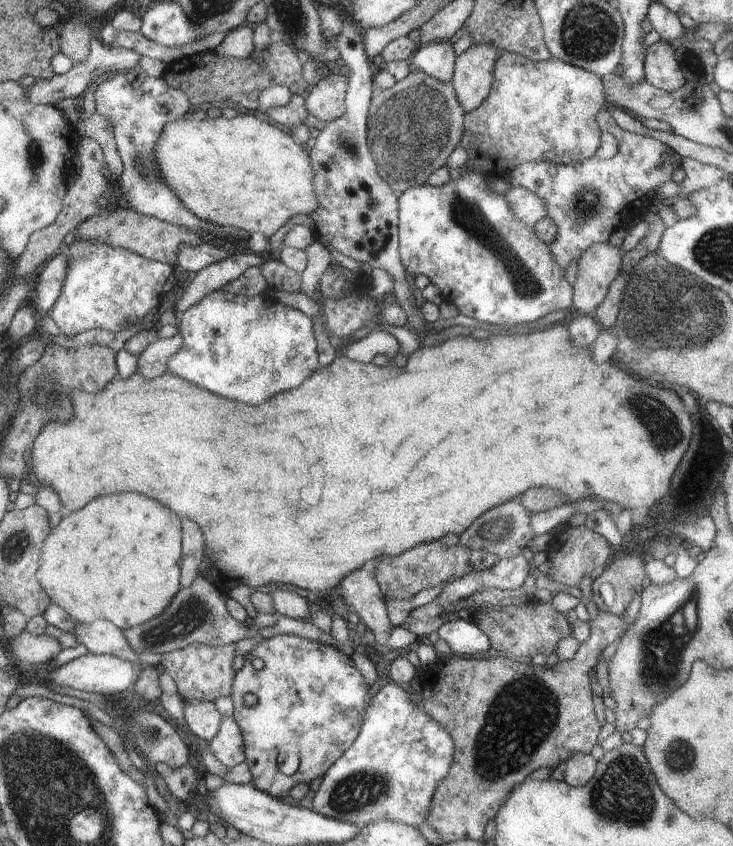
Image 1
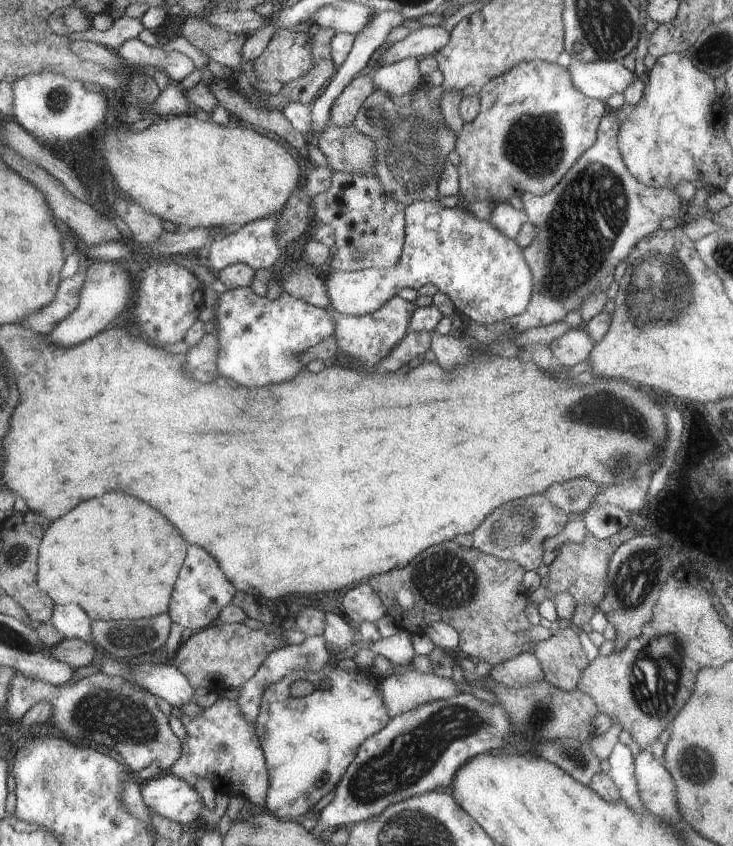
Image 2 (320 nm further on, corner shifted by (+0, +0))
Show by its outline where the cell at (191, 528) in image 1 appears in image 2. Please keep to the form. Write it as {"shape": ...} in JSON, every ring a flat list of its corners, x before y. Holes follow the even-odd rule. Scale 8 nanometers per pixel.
{"shape":[[191,545,189,556,180,570,173,591,173,607,170,608,172,622,179,624,188,633,201,631,218,621,220,611,230,605,236,594,235,586,226,578,216,559,202,547]]}

